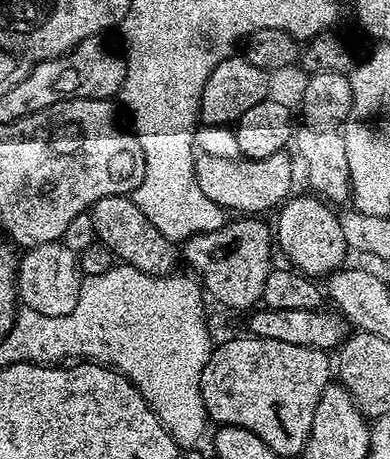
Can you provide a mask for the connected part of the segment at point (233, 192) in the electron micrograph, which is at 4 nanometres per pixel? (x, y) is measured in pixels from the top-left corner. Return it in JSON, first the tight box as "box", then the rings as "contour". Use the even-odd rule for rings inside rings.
{"box":[192,150,296,216],"contour":[[[286,150],[275,153],[274,156],[247,160],[233,160],[231,157],[223,158],[200,152],[193,157],[192,171],[198,190],[208,200],[220,209],[228,212],[234,210],[237,214],[246,216],[279,207],[291,195],[290,190],[296,182],[291,153]]]}

